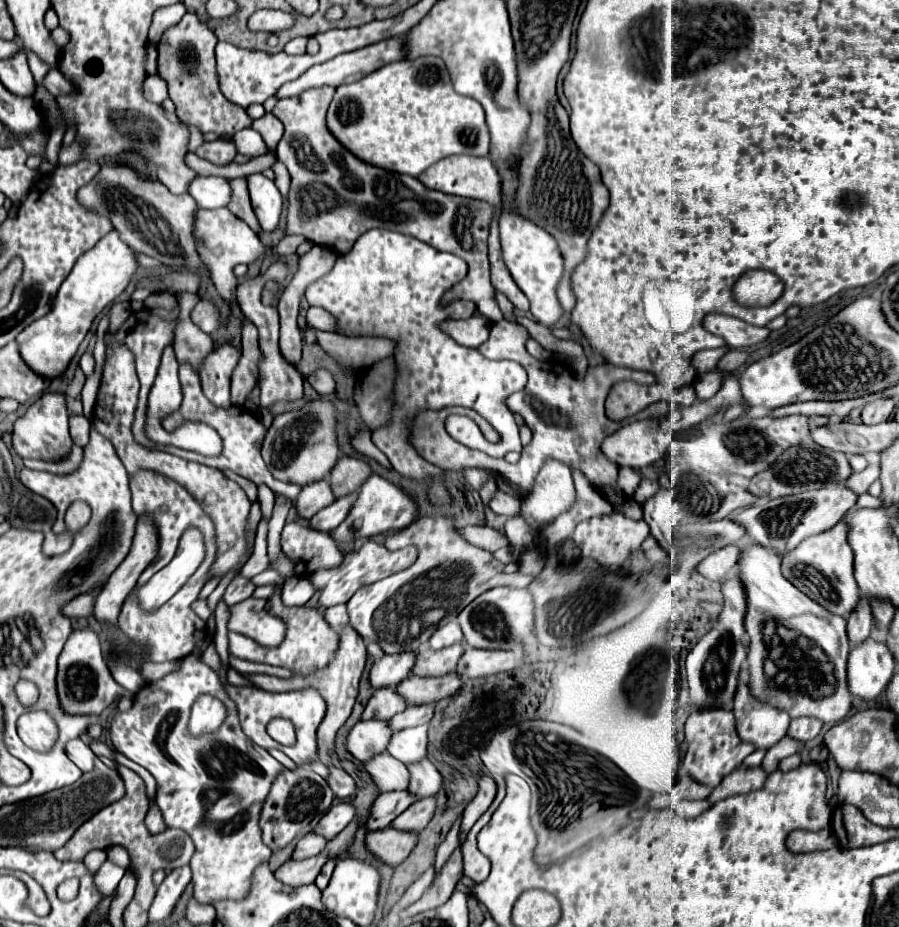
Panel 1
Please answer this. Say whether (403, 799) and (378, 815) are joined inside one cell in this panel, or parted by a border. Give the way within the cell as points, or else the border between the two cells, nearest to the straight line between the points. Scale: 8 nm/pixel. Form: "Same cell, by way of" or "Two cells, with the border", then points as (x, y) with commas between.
Same cell, by way of (400, 795), (393, 798)

